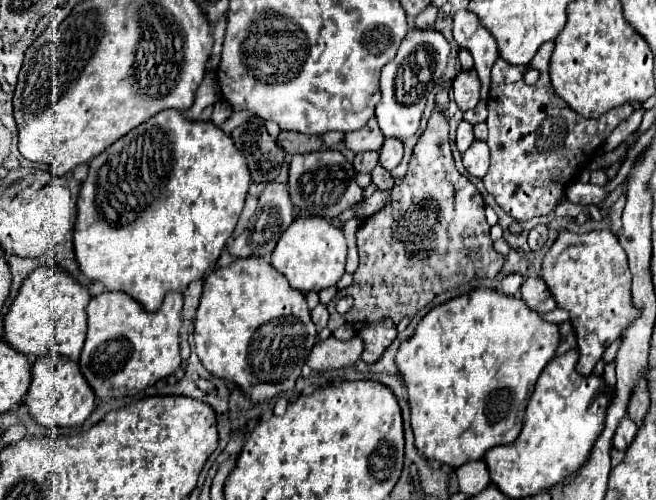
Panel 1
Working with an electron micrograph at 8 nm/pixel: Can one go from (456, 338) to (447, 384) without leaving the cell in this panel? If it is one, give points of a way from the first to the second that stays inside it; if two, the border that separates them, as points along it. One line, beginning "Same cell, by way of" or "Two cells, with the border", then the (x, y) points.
Same cell, by way of (449, 354), (446, 363)

